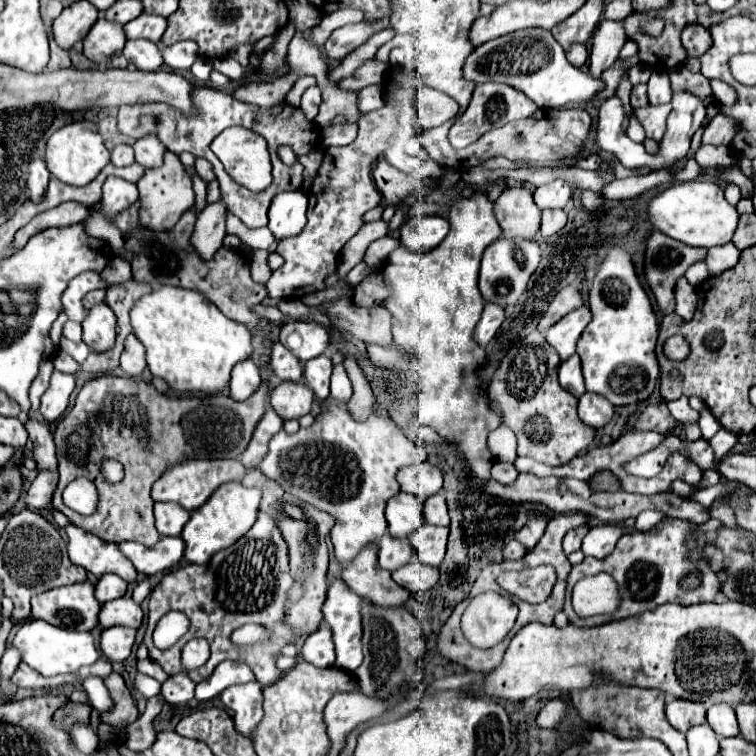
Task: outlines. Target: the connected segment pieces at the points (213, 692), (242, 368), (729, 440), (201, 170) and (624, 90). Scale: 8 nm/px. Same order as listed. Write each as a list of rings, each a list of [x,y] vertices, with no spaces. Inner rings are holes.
[[[223,661],[221,665],[215,667],[213,675],[199,683],[199,701],[207,701],[217,697],[223,689],[231,687],[231,685],[239,685],[239,683],[249,683],[253,681],[253,671],[241,663],[241,661]]]
[[[245,359],[239,365],[233,367],[231,373],[231,391],[229,397],[233,397],[235,401],[245,401],[249,395],[253,395],[261,385],[261,373],[259,367],[255,365],[255,361]]]
[[[719,429],[719,433],[717,433],[713,439],[709,439],[709,443],[711,443],[711,447],[713,447],[715,457],[719,459],[719,457],[725,457],[725,455],[735,447],[737,435],[735,435],[735,433],[727,433],[725,429]]]
[[[197,159],[195,161],[195,169],[197,169],[197,173],[199,173],[199,177],[203,179],[203,181],[211,181],[211,179],[215,179],[215,175],[213,175],[213,169],[211,169],[211,165],[205,161],[205,159]]]
[[[625,69],[619,85],[617,85],[617,91],[615,91],[615,97],[619,97],[623,101],[623,107],[625,107],[625,119],[623,119],[623,133],[627,133],[627,127],[629,127],[629,117],[631,117],[631,111],[633,107],[629,105],[629,93],[631,93],[631,81],[629,81],[629,69]]]

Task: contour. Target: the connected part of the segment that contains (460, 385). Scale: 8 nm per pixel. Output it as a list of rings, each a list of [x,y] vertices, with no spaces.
[[[475,193],[455,203],[448,220],[450,231],[439,243],[439,259],[433,259],[431,253],[413,253],[407,247],[399,247],[387,257],[381,275],[391,291],[389,299],[407,309],[409,323],[393,321],[397,349],[369,345],[367,353],[375,367],[385,369],[389,377],[413,389],[413,417],[435,429],[443,441],[455,445],[465,457],[479,455],[493,461],[487,435],[503,425],[503,419],[501,413],[491,409],[483,385],[477,379],[475,369],[483,365],[485,349],[473,339],[473,329],[483,313],[483,297],[477,287],[481,253],[503,231],[493,215],[493,203],[487,201],[485,193]]]

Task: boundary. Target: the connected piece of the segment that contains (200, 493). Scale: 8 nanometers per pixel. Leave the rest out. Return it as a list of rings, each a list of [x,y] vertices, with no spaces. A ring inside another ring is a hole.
[[[187,459],[169,467],[153,483],[151,497],[153,501],[173,501],[185,507],[187,511],[193,511],[193,509],[199,509],[219,485],[227,481],[241,481],[243,475],[245,475],[245,467],[237,459],[215,459],[215,461],[213,459]]]

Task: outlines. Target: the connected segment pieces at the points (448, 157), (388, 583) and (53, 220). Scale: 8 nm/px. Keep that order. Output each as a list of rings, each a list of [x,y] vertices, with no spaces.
[[[537,109],[535,115],[527,119],[507,123],[503,135],[501,133],[485,135],[479,141],[475,141],[471,147],[465,147],[461,151],[453,149],[447,141],[447,131],[451,125],[453,121],[443,123],[435,129],[427,129],[419,135],[419,139],[425,151],[429,153],[429,157],[437,161],[441,167],[465,171],[465,169],[483,165],[491,157],[507,157],[511,161],[531,161],[535,165],[557,165],[567,159],[573,159],[579,153],[583,141],[587,139],[591,117],[583,109]]]
[[[369,545],[369,549],[363,549],[343,569],[341,579],[355,595],[367,599],[377,607],[403,607],[411,597],[407,589],[393,581],[389,571],[377,565],[377,545]]]
[[[75,201],[61,203],[49,211],[43,211],[37,217],[33,217],[29,221],[29,225],[25,225],[23,229],[17,231],[17,235],[13,239],[13,247],[19,251],[35,233],[41,233],[49,227],[67,227],[67,225],[81,223],[89,213],[91,213],[89,209],[85,209],[83,205],[77,205]]]

